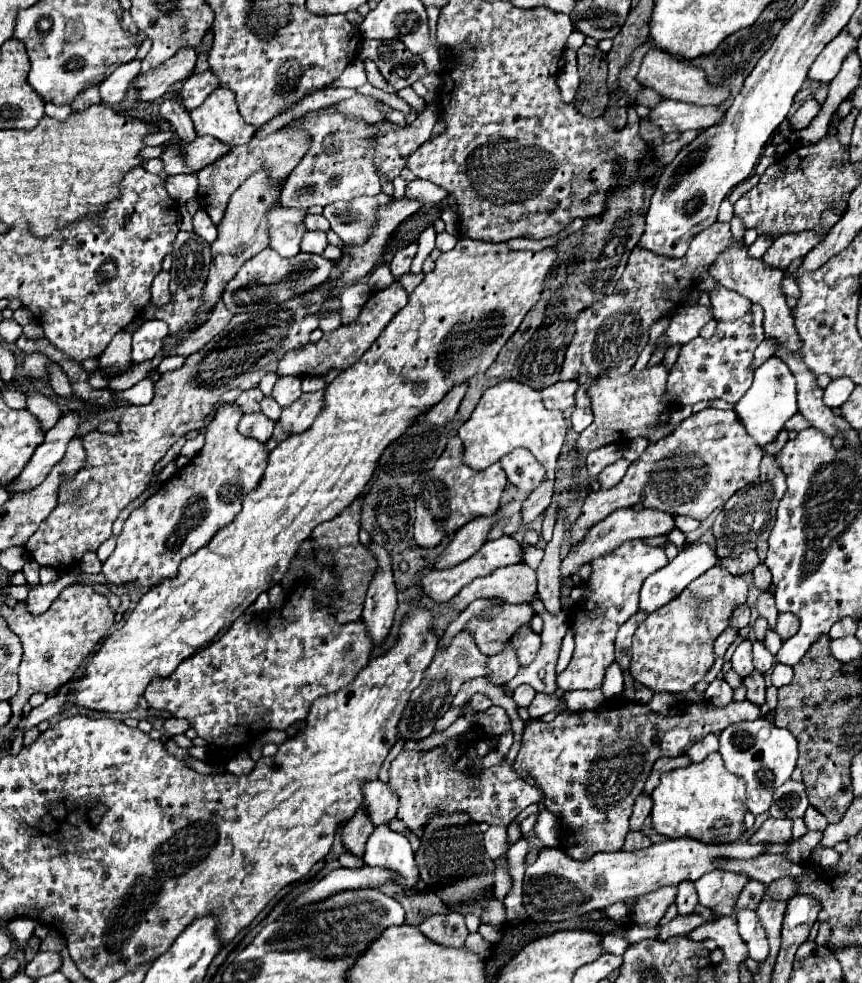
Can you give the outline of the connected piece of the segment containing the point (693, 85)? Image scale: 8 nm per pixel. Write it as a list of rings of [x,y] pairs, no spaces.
[[[648,50],[648,54],[644,56],[642,60],[642,66],[640,66],[640,74],[638,74],[638,80],[660,92],[662,96],[666,98],[672,98],[672,100],[680,100],[680,102],[690,102],[690,104],[698,104],[698,106],[708,106],[708,104],[722,104],[728,96],[730,96],[730,88],[726,86],[714,86],[708,82],[706,78],[706,72],[702,68],[696,68],[696,66],[688,66],[680,60],[674,60],[670,58],[666,52],[662,50]]]

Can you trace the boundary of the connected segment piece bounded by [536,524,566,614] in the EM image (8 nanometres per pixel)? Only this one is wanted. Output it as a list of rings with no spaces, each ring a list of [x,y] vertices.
[[[564,524],[554,526],[554,536],[546,546],[546,554],[536,568],[538,594],[550,614],[558,614],[560,608],[560,546],[564,540]]]

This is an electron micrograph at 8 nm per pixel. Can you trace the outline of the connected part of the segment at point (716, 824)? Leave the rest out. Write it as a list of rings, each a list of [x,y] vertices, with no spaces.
[[[718,752],[710,754],[698,764],[662,774],[660,786],[652,792],[652,826],[668,838],[694,838],[706,844],[734,842],[744,836],[746,808],[746,782],[724,768]]]

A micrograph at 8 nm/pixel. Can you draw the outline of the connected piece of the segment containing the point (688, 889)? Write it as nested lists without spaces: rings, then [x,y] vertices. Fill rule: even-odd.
[[[684,882],[678,886],[678,900],[676,900],[676,906],[678,906],[678,912],[680,914],[694,914],[694,908],[698,904],[698,894],[696,894],[696,888],[692,882]]]

